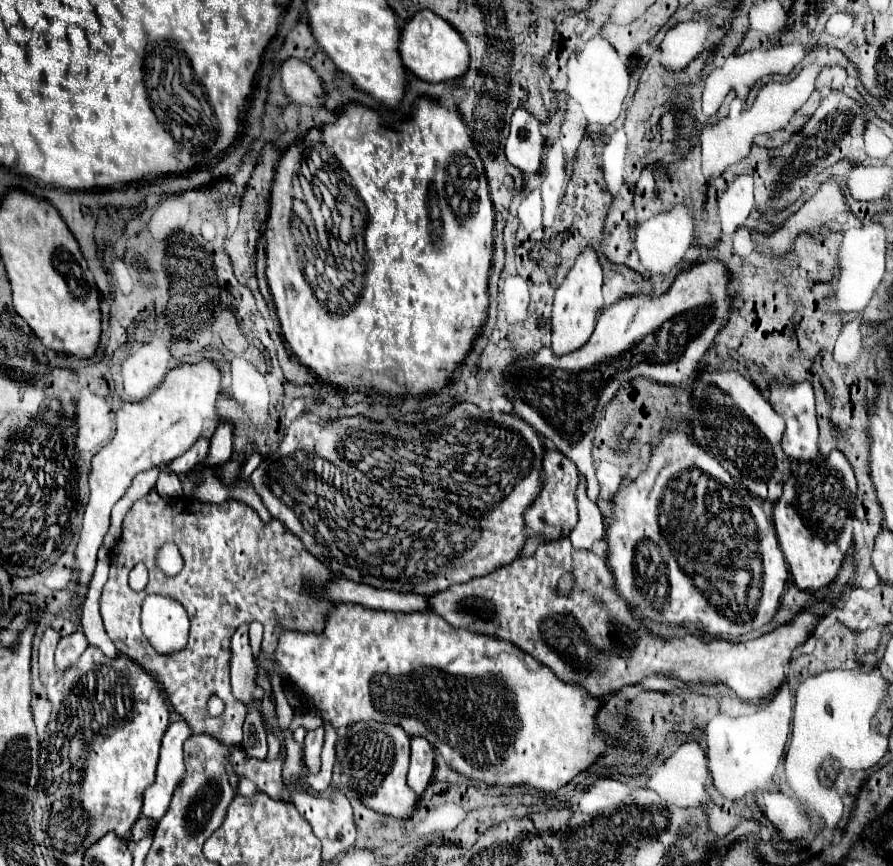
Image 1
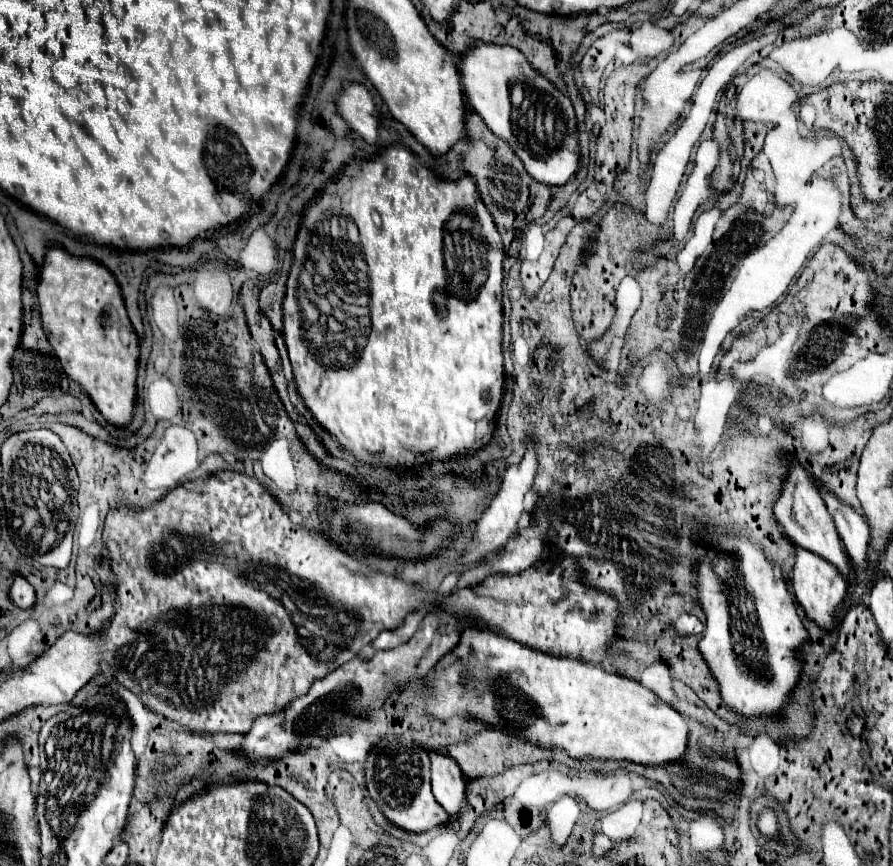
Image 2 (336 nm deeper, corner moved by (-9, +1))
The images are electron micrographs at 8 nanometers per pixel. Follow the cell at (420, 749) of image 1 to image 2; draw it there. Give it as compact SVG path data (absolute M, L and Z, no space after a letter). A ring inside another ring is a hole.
M430 752L430 760L432 760L432 794L438 800L438 804L452 818L456 818L464 804L466 776L460 772L456 760L446 754Z

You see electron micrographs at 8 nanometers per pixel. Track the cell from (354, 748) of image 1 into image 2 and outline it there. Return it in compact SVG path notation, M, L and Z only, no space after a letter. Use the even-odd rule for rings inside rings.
M392 736L392 744L388 742L388 750L386 742L378 742L366 756L364 776L372 800L398 828L408 832L426 832L450 820L446 810L442 810L442 806L430 792L430 758L428 752L416 742L406 744L400 736Z

